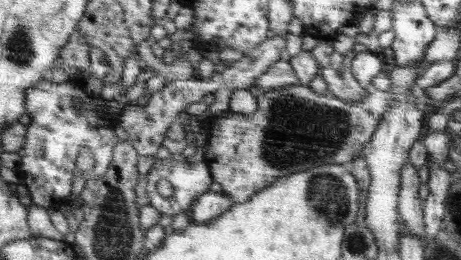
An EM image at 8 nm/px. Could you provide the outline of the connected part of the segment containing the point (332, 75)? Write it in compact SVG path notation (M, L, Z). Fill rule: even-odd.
M353 51L348 52L344 57L342 68L334 69L330 65L320 70L320 75L328 87L328 95L350 103L358 103L368 96L370 92L364 90L351 74L350 61L355 55Z

